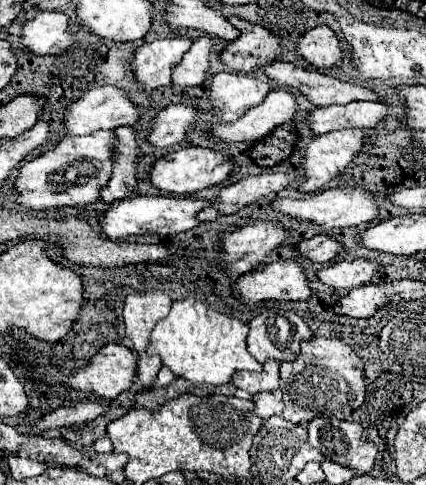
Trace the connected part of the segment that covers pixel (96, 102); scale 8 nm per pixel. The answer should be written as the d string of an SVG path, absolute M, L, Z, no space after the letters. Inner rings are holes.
M107 85L107 87L91 89L85 95L81 95L75 103L71 103L67 107L61 123L63 123L63 135L77 137L77 135L95 133L99 129L115 129L121 125L133 125L137 119L139 119L139 111L135 109L135 105L127 97L127 93L117 87Z

